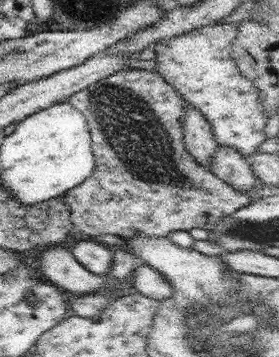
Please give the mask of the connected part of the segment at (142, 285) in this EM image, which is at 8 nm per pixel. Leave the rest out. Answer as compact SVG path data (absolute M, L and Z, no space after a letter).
M138 262L132 279L138 292L156 301L161 302L174 295L174 288L170 282L150 264Z

